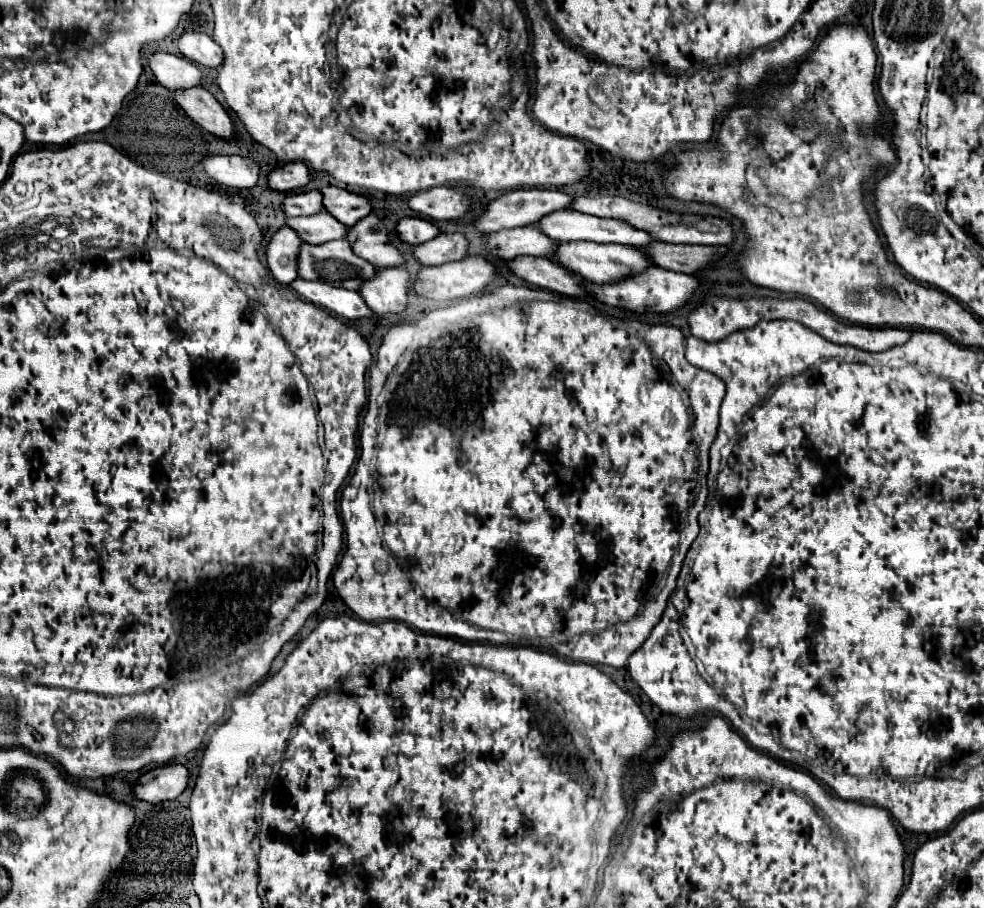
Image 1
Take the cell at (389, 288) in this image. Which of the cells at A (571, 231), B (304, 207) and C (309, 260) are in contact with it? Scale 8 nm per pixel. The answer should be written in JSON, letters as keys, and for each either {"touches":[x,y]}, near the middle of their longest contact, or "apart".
{"A":"apart","B":"apart","C":{"touches":[368,281]}}

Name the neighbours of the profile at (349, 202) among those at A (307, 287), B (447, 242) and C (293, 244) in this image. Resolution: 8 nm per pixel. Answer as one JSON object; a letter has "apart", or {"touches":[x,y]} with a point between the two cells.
{"A":"apart","B":"apart","C":"apart"}

